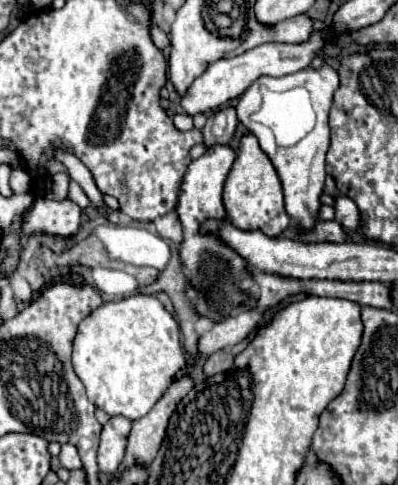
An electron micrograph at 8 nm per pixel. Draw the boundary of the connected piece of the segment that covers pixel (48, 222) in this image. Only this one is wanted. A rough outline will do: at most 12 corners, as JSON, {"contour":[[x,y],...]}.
{"contour":[[41,199],[25,213],[25,237],[79,231],[75,201]]}

